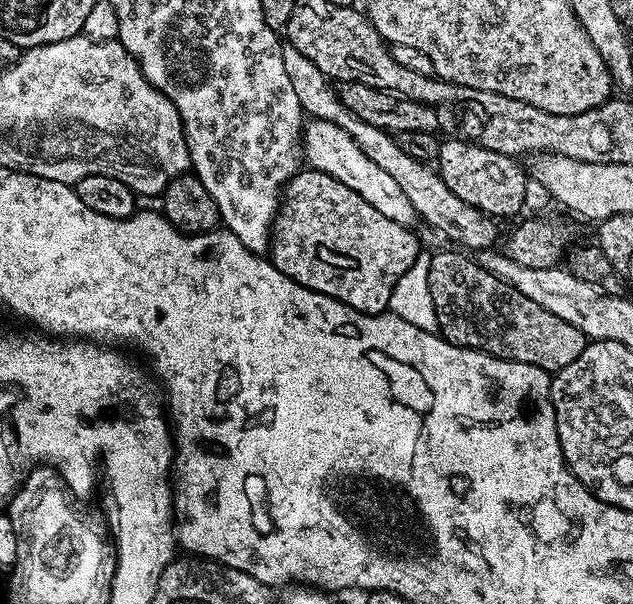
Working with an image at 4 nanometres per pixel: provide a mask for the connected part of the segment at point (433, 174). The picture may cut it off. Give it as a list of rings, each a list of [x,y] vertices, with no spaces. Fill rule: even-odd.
[[[288,41],[281,46],[283,55],[283,69],[294,88],[295,95],[299,98],[302,112],[310,118],[323,119],[342,127],[355,143],[361,147],[365,155],[390,177],[397,182],[399,188],[406,194],[410,203],[413,204],[418,218],[427,221],[435,230],[459,244],[460,248],[467,251],[489,251],[496,245],[499,231],[498,222],[481,209],[471,207],[465,200],[457,195],[441,179],[440,172],[430,165],[424,165],[417,159],[412,159],[397,144],[396,138],[381,128],[372,127],[363,122],[343,106],[340,94],[330,83],[330,80],[301,51]]]

